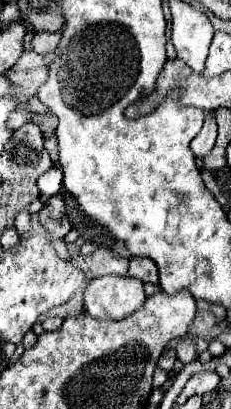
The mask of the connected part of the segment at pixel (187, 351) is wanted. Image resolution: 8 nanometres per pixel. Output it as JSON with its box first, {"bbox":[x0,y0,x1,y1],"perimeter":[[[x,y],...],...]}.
{"bbox":[175,337,197,363],"perimeter":[[[181,337],[175,345],[175,351],[177,351],[177,359],[181,363],[191,363],[193,359],[197,359],[197,353],[195,353],[195,343],[191,341],[191,337]]]}

